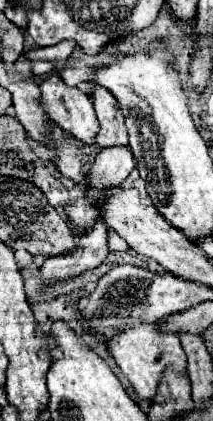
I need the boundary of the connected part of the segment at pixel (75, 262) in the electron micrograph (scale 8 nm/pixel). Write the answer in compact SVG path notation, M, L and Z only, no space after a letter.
M96 220L88 230L74 236L76 248L58 256L48 256L42 264L42 280L46 284L56 280L66 280L84 272L86 268L96 268L108 256L110 228Z

